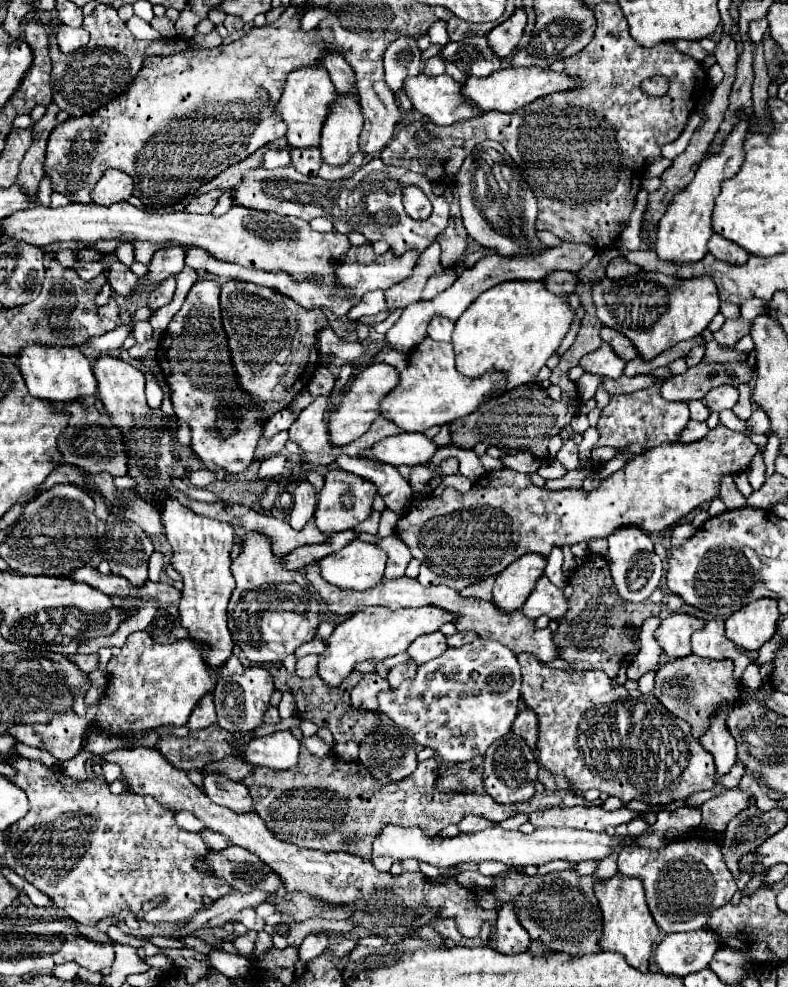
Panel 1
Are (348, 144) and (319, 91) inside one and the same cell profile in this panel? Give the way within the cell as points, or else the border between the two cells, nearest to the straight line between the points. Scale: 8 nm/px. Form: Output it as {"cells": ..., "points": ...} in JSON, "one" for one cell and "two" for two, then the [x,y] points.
{"cells":"two","points":[[319,148],[321,143],[322,129],[325,120],[328,118],[329,115],[329,106],[337,101],[337,96],[339,95]]}

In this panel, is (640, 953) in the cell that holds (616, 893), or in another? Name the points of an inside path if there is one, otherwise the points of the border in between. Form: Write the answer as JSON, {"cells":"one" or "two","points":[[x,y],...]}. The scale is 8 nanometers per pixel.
{"cells":"one","points":[[630,916]]}

